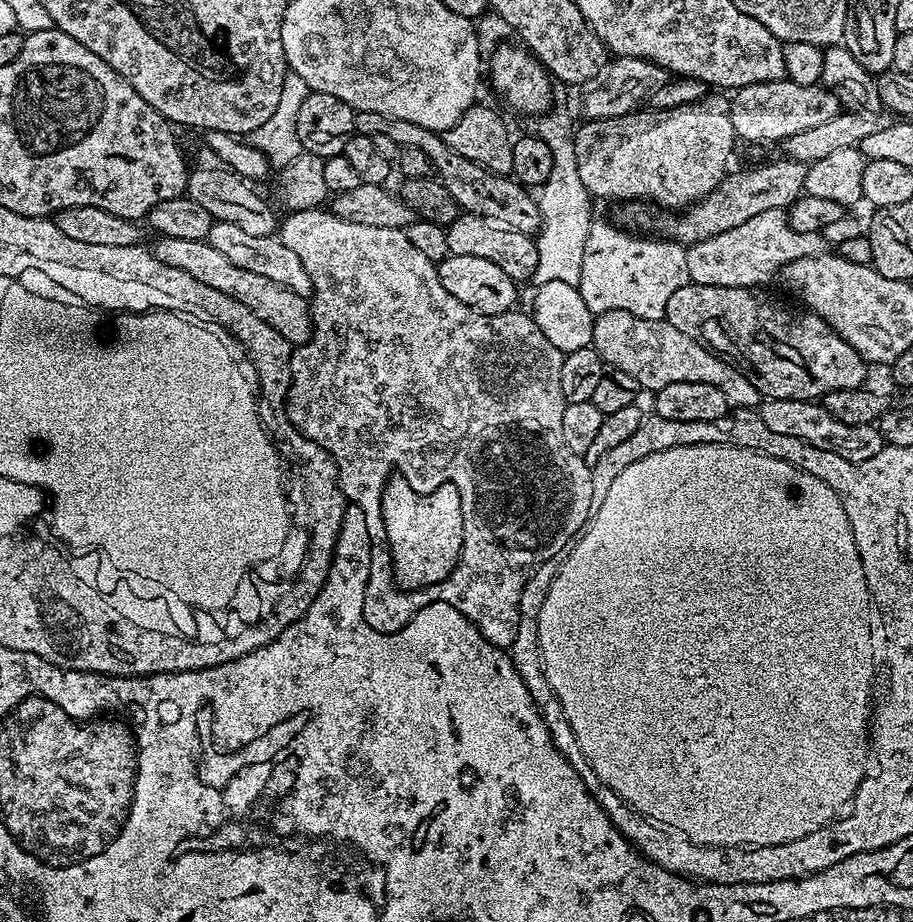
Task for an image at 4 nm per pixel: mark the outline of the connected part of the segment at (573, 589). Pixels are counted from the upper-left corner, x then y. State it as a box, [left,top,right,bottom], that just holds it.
[536,444,872,849]

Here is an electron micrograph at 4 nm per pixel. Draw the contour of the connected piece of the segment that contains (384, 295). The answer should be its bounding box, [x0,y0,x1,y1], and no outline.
[278,207,597,650]

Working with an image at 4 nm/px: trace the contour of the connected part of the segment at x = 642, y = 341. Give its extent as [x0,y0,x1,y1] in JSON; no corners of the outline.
[594,310,762,409]

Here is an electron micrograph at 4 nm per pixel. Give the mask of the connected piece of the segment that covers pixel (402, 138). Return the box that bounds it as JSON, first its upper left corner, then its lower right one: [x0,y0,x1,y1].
[354,112,540,233]

